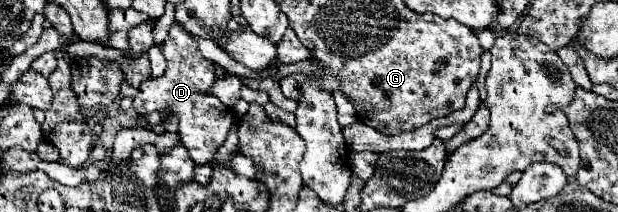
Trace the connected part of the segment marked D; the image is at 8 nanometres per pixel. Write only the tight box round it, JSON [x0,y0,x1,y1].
[135,23,237,165]

